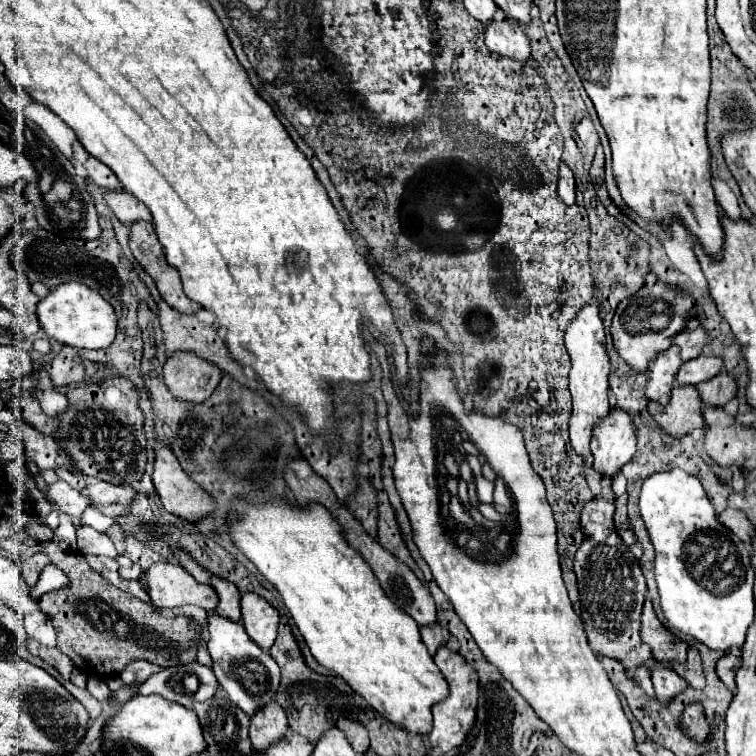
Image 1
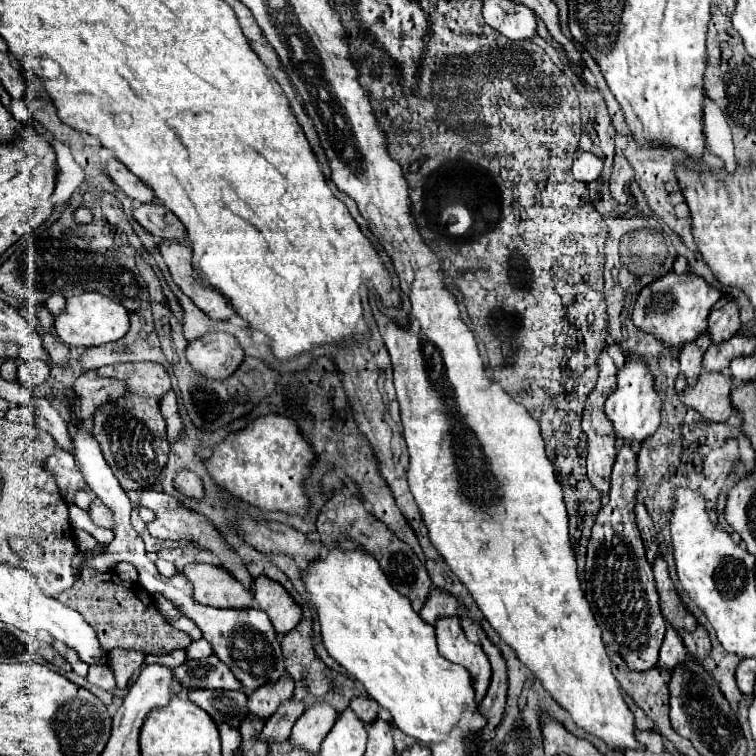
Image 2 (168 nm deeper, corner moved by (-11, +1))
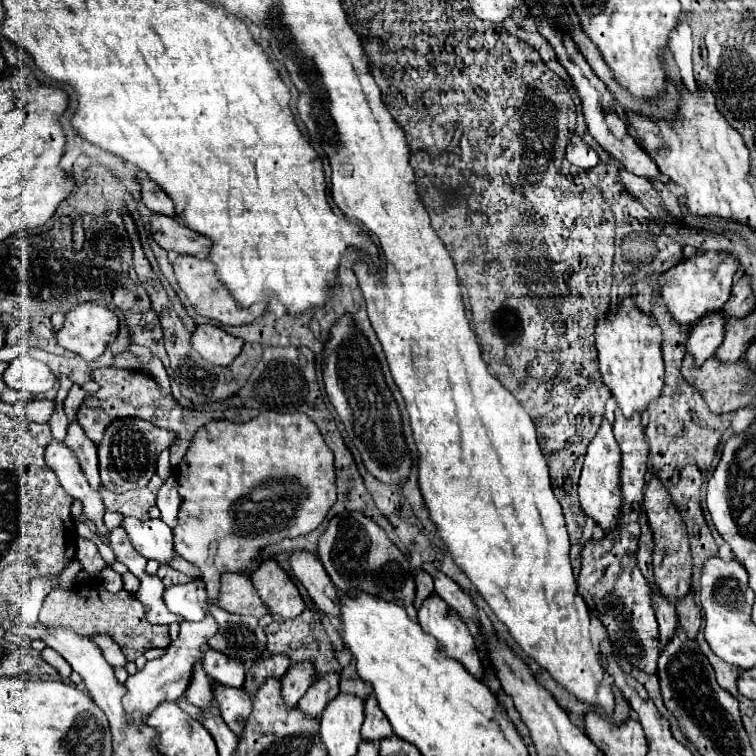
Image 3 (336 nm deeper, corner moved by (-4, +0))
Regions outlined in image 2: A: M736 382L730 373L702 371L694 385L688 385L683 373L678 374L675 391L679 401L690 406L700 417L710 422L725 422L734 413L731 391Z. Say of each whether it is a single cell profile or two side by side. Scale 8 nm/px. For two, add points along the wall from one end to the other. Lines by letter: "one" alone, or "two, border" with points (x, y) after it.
A: one

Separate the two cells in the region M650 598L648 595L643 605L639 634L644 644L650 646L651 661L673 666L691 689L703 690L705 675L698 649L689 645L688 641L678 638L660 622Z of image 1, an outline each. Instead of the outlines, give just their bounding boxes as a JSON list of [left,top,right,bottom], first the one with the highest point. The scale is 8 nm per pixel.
[[639,595,690,666],[673,646,705,690]]

